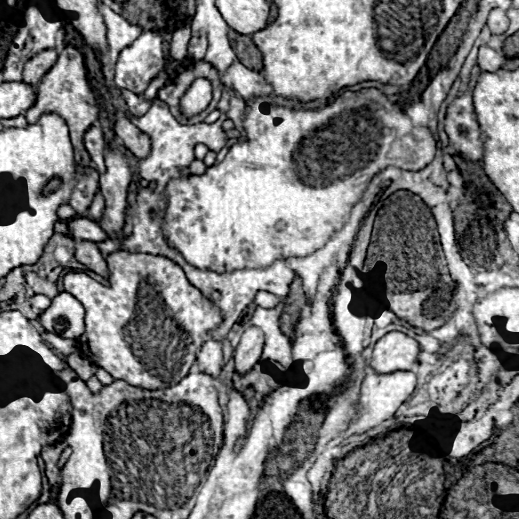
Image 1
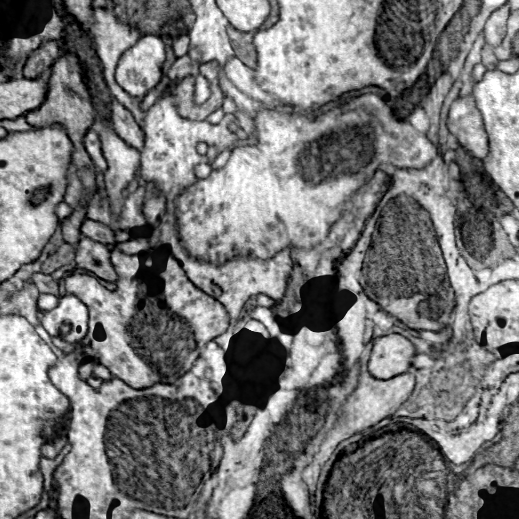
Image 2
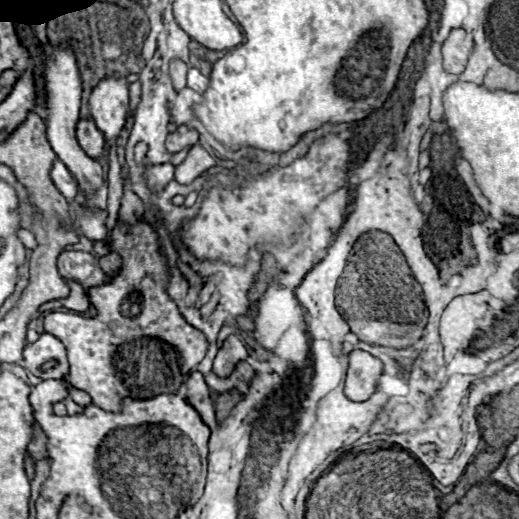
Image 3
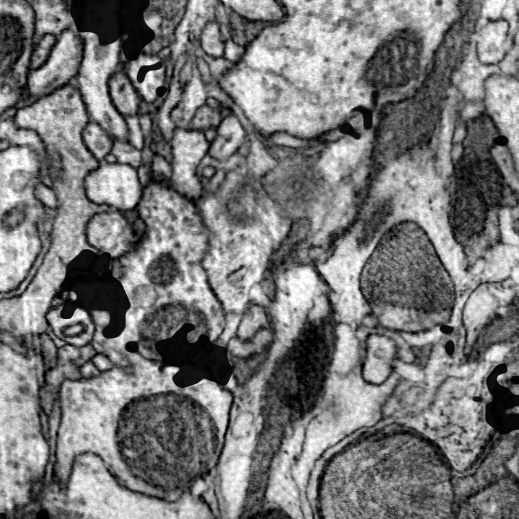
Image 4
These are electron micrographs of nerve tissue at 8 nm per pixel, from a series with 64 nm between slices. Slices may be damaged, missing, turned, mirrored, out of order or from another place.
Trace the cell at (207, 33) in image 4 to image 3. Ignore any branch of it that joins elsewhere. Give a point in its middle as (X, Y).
(178, 71)

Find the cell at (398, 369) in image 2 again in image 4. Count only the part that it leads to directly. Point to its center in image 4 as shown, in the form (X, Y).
(381, 351)

